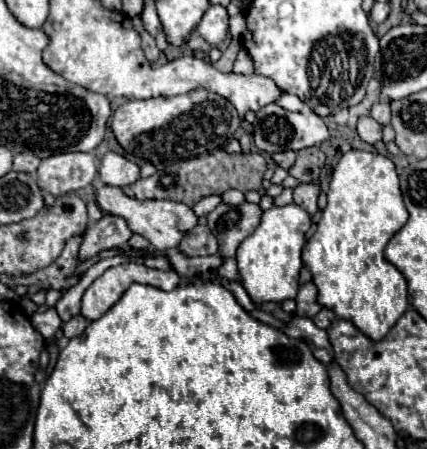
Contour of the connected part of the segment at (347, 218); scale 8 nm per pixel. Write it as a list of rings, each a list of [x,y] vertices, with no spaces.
[[[351,149],[333,171],[327,207],[301,255],[319,291],[319,305],[351,321],[375,341],[383,339],[409,307],[405,277],[383,259],[387,241],[407,223],[407,217],[393,161],[379,153]]]

